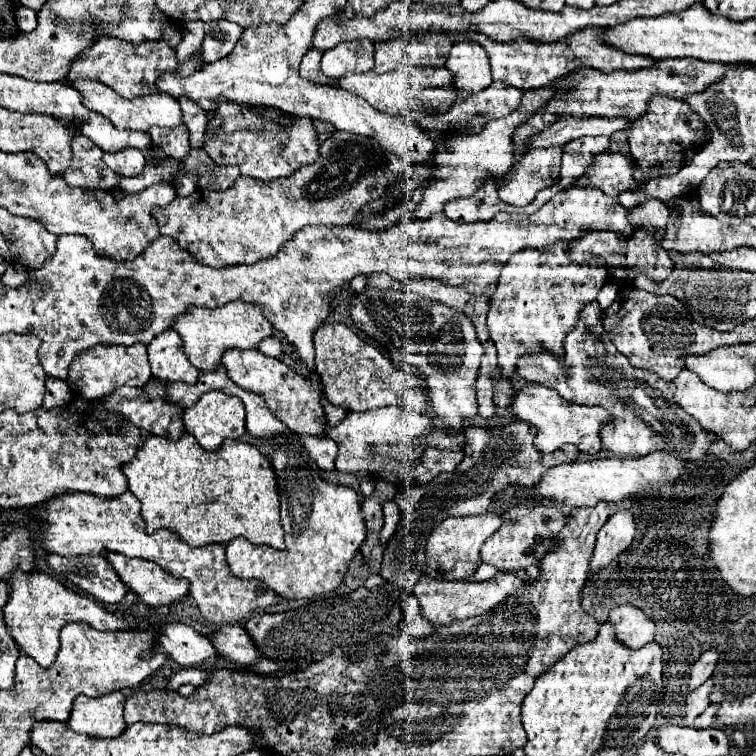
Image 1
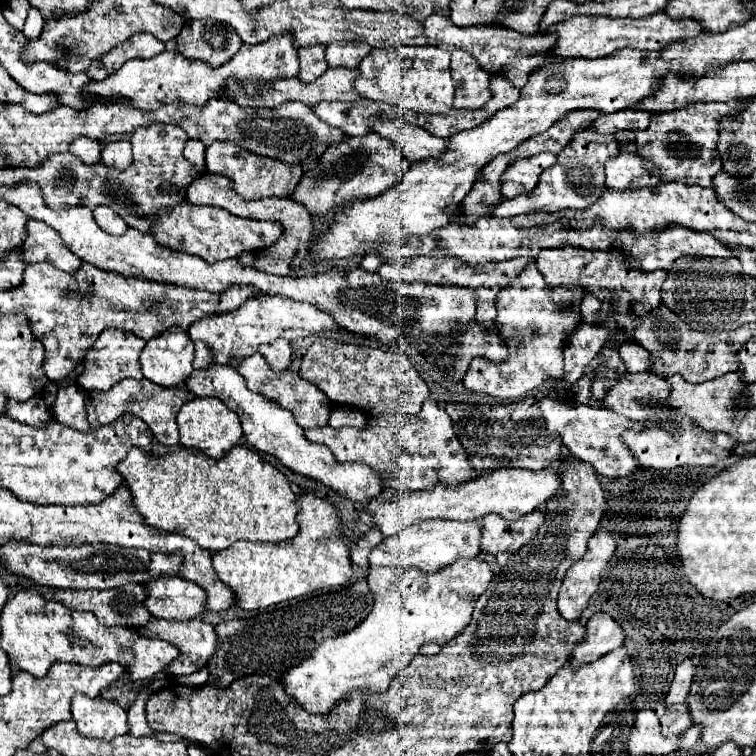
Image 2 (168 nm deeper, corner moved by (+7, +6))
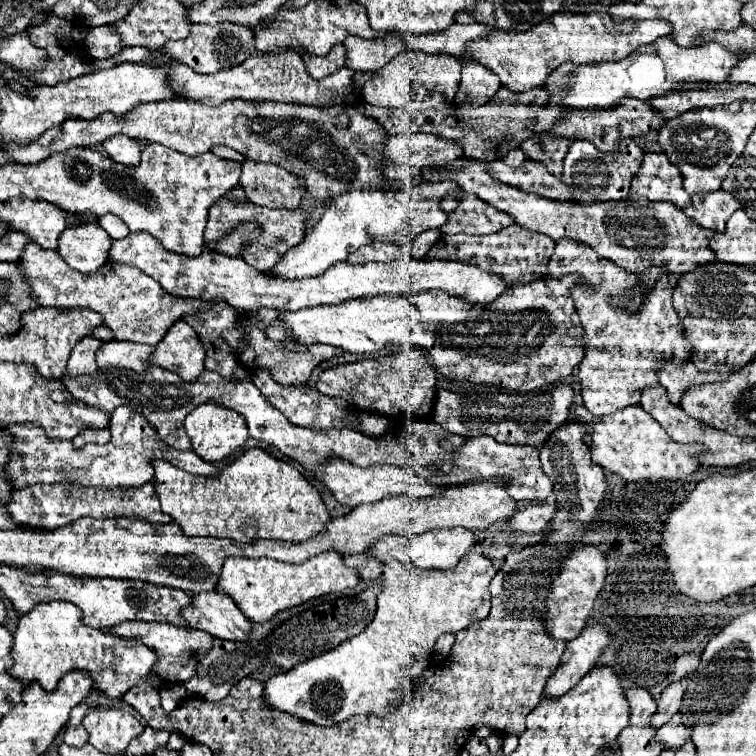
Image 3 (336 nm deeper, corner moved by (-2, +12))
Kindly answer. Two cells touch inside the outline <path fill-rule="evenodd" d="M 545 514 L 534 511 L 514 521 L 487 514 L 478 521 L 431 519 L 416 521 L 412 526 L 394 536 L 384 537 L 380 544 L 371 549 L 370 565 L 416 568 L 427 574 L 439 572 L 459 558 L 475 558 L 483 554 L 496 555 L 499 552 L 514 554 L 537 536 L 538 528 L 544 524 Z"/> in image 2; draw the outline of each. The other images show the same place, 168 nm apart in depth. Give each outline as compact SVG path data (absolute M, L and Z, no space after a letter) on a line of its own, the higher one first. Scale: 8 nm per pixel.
M534 511L514 521L487 514L481 520L483 554L499 552L514 554L537 536L538 528L544 524L545 514Z
M431 519L416 521L412 526L399 531L394 536L384 537L380 544L371 549L368 559L370 565L416 568L427 574L439 572L459 558L481 556L481 522Z

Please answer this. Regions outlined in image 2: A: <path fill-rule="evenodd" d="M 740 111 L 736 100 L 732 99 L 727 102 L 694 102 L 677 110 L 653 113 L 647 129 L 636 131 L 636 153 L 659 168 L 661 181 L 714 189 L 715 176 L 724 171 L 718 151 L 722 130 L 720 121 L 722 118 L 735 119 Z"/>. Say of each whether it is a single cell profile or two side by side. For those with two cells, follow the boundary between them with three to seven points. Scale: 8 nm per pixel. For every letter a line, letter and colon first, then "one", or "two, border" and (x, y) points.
A: one

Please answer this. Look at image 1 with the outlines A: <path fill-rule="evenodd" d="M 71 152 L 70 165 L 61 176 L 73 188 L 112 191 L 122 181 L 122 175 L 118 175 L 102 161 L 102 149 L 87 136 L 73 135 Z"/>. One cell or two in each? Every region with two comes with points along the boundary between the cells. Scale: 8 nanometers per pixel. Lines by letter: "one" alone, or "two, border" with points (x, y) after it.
A: one

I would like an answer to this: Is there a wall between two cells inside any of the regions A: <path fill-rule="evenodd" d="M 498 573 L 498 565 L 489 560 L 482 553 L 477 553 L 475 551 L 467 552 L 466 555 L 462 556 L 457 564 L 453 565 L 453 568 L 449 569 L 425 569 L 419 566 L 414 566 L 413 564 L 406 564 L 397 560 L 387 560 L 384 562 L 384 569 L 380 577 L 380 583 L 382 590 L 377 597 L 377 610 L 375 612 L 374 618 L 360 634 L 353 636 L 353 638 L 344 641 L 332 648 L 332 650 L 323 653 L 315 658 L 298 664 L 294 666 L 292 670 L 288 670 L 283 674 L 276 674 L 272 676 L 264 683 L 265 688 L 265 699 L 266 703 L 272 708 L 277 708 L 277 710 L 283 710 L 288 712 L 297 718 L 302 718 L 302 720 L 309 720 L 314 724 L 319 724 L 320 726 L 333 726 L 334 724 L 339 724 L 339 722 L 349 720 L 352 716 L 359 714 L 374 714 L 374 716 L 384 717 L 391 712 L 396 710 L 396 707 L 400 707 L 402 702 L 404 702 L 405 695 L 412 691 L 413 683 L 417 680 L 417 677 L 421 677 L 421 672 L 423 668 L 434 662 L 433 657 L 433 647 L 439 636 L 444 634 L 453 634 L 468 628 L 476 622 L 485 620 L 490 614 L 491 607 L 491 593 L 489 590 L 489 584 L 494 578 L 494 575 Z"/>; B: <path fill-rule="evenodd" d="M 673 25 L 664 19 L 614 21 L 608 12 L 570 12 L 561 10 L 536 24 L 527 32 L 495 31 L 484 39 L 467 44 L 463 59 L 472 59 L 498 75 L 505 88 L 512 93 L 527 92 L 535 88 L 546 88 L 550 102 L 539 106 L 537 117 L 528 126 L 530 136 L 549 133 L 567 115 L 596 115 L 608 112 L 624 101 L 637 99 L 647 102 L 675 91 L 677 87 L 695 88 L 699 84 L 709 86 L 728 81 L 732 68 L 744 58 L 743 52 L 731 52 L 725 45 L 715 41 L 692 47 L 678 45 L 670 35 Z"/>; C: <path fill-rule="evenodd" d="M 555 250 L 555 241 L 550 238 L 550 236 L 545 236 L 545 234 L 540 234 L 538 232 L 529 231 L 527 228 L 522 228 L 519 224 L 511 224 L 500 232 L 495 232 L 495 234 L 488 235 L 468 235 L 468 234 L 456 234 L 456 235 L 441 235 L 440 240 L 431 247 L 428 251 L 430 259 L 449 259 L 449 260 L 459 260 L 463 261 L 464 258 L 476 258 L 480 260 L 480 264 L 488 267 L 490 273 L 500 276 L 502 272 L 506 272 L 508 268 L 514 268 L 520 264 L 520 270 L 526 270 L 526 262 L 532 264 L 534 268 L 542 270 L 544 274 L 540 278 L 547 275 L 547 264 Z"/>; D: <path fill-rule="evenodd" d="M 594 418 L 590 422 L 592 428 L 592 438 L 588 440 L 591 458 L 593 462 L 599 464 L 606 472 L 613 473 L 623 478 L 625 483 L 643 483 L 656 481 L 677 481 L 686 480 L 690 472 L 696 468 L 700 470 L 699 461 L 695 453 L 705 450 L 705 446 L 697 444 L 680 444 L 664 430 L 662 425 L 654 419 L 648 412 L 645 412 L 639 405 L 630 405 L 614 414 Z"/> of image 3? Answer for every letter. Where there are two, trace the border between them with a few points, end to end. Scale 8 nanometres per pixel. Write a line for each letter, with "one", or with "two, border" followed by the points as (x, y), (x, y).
A: one
B: two, border (668, 35), (641, 43), (617, 60), (581, 63), (564, 60), (547, 76), (544, 86)
C: one
D: one

